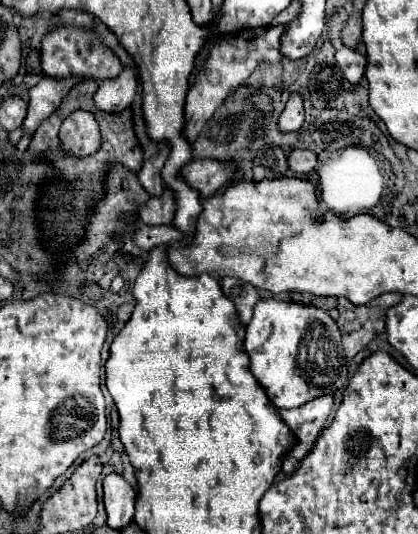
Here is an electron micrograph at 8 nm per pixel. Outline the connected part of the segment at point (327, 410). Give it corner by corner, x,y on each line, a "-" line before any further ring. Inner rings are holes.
329,394
323,398
315,398
299,408
279,410
281,420
291,428
291,432
297,438
297,444
283,458
301,460
313,448
313,442
323,430
325,420
331,414
331,408
333,408
333,396

